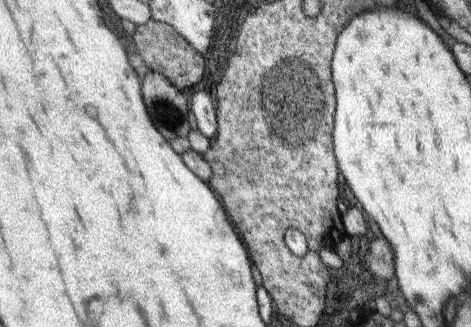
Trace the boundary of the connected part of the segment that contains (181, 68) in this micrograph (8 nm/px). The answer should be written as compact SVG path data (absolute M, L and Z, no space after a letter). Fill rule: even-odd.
M151 18L146 24L137 25L132 37L136 44L137 52L144 59L147 69L170 79L172 85L178 90L191 88L191 86L202 80L204 68L206 68L204 65L206 57L198 53L194 47L191 47L190 43L168 23L158 22Z

